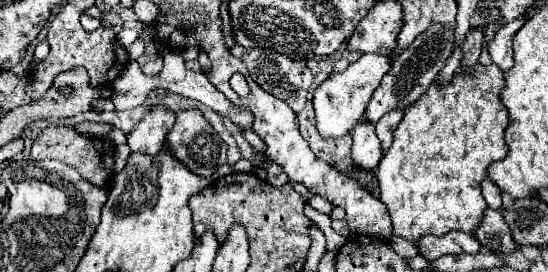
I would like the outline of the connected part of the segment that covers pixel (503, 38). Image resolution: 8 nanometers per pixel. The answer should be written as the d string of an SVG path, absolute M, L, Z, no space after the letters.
M518 16L516 20L508 22L504 28L500 28L494 36L494 40L488 46L488 52L492 56L492 62L500 66L500 70L508 70L512 66L512 38L514 34L524 26L526 16Z

